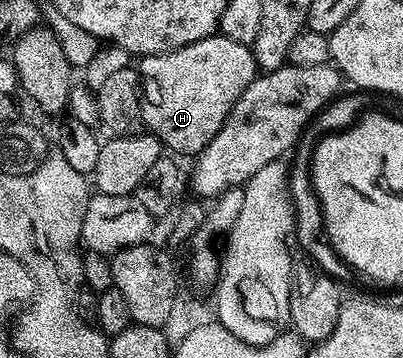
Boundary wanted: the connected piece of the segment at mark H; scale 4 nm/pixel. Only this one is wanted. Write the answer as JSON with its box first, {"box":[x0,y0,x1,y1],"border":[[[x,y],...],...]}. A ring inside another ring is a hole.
{"box":[140,33,256,157],"border":[[[215,33],[175,51],[141,56],[140,74],[145,103],[145,126],[151,127],[172,150],[194,157],[209,145],[212,137],[216,137],[216,133],[220,133],[220,129],[226,124],[227,117],[230,116],[230,110],[246,92],[248,85],[254,82],[256,64],[253,50],[247,44],[232,41],[227,35]]]}

